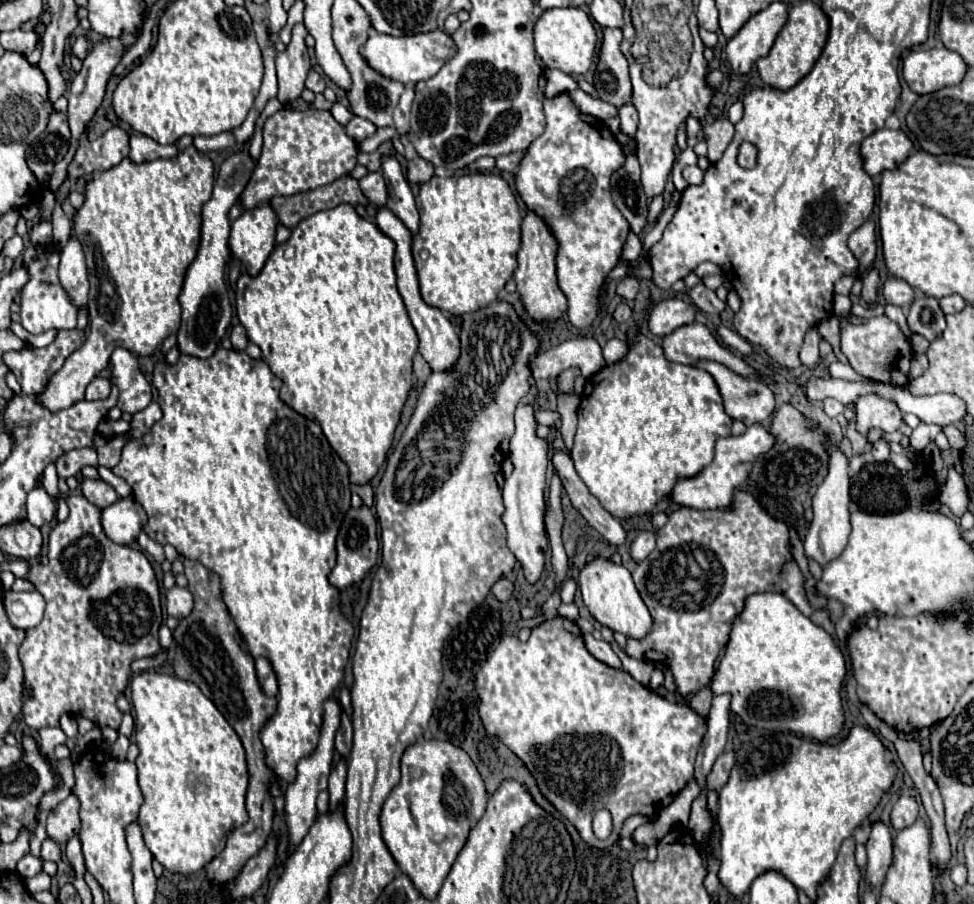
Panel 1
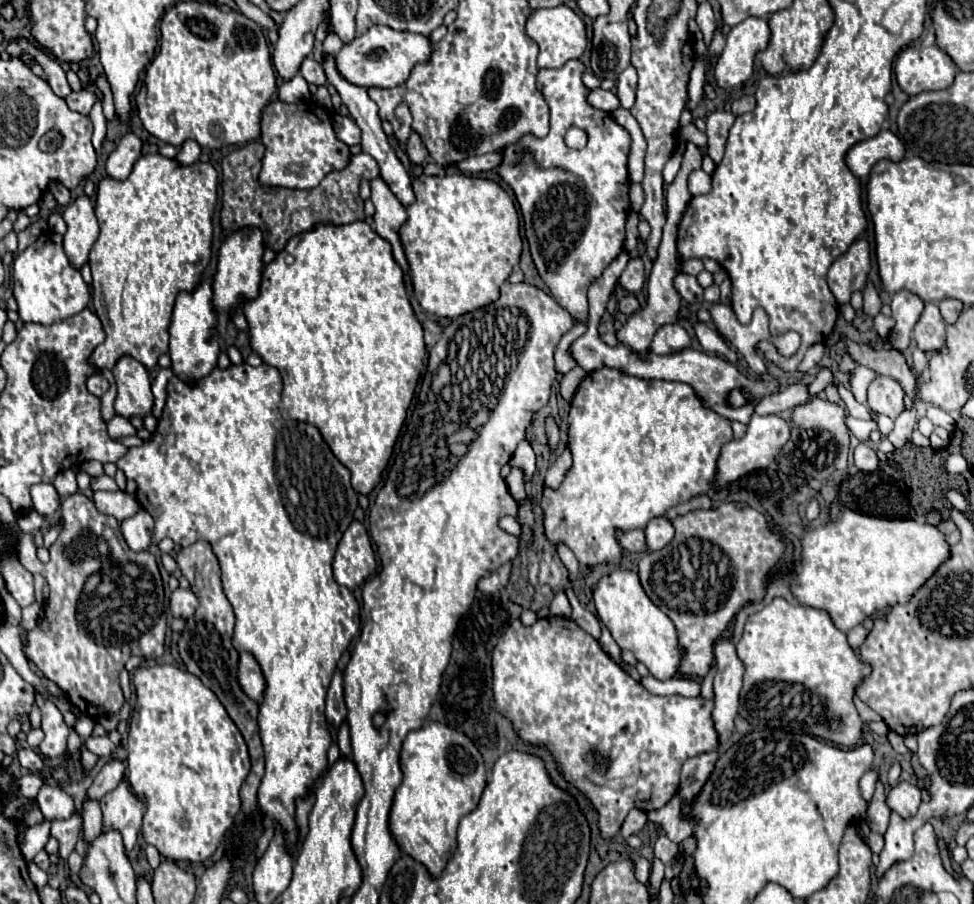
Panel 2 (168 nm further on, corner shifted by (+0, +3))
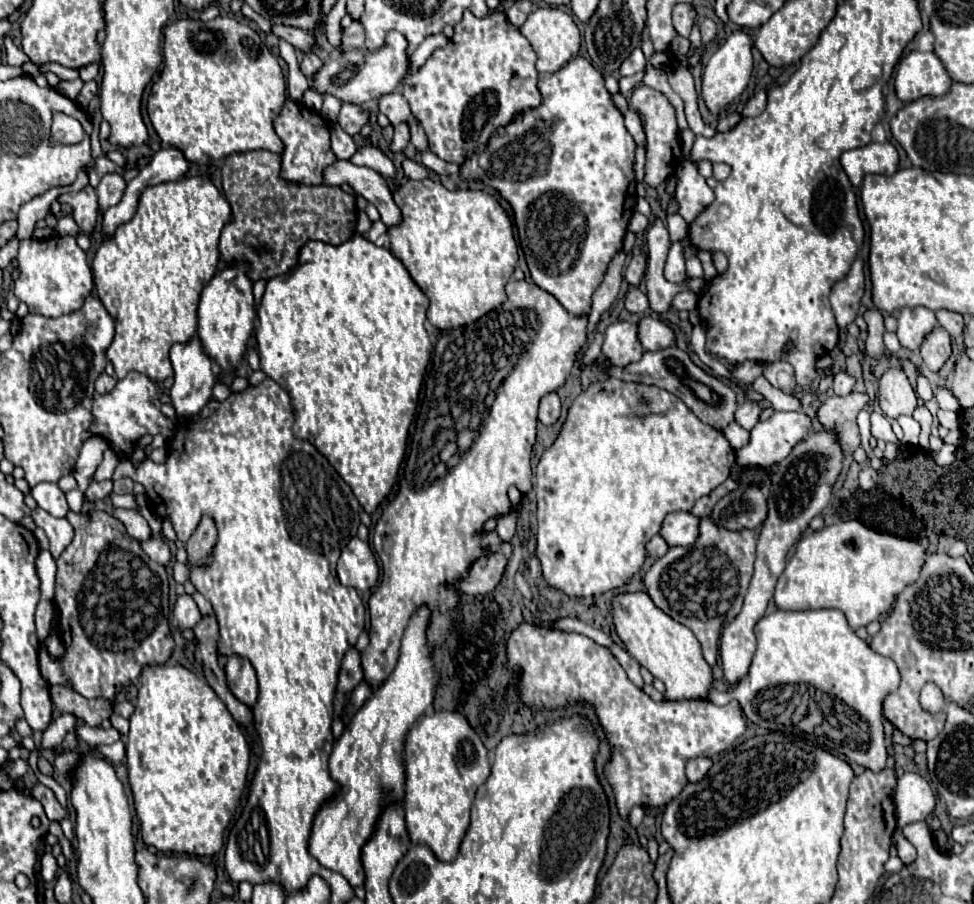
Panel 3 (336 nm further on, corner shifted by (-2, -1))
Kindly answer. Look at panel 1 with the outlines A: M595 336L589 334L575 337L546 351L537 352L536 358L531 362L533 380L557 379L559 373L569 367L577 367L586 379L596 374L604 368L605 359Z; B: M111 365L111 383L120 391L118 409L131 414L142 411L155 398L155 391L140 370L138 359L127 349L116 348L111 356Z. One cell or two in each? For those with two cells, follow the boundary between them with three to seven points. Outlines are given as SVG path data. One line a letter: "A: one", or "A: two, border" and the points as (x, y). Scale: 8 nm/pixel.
A: one
B: one

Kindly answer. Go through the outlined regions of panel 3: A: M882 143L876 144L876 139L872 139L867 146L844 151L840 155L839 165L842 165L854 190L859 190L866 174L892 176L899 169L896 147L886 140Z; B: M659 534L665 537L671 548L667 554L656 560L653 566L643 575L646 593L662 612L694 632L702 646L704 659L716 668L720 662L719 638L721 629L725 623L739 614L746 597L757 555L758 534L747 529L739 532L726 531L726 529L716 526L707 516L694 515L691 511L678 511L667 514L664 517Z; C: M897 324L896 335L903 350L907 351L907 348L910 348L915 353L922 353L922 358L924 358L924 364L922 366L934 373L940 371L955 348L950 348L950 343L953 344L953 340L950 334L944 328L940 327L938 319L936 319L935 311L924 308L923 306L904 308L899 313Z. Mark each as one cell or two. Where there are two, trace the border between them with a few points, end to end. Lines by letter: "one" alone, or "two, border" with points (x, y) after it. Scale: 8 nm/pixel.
A: one
B: two, border (702, 516), (698, 525), (698, 537), (690, 545), (673, 545), (671, 547)
C: two, border (938, 324), (921, 342), (917, 349), (918, 351)

